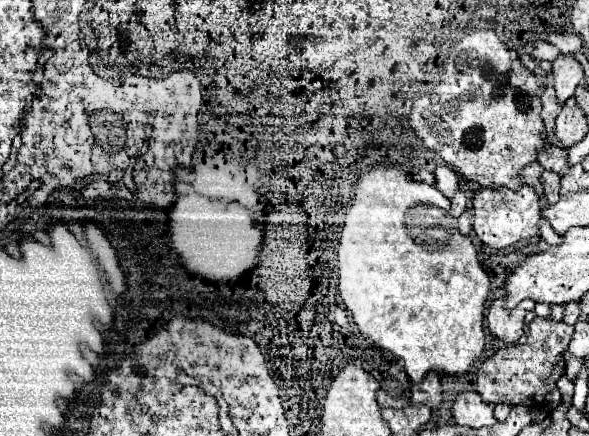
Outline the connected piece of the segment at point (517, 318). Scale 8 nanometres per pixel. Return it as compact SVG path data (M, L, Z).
M496 298L488 312L488 330L492 336L506 344L518 342L524 334L524 316L534 310L534 302L522 302L514 310L504 308L504 298Z

